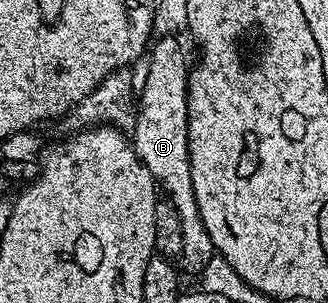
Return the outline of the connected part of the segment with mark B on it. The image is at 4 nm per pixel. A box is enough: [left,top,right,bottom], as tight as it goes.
[130,35,216,275]

